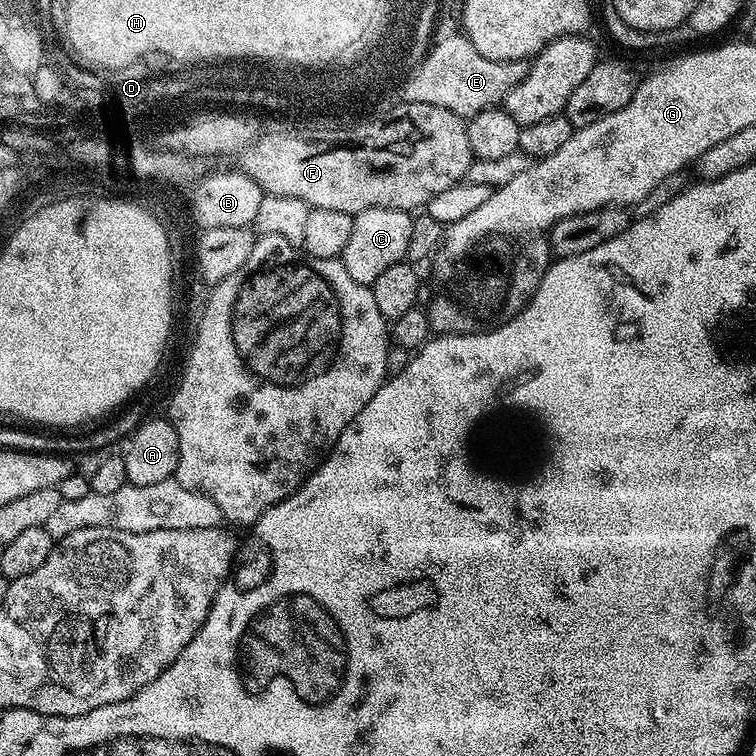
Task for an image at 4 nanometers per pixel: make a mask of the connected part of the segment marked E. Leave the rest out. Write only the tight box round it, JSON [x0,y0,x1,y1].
[401,34,528,118]

